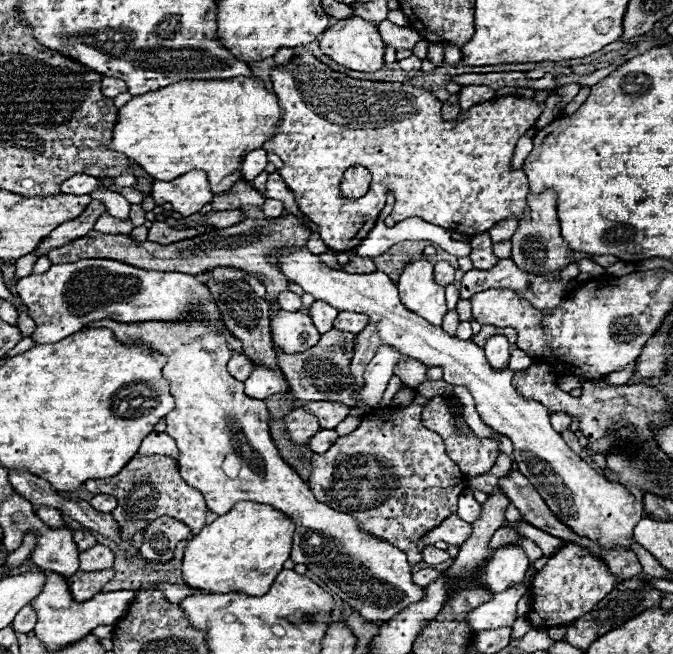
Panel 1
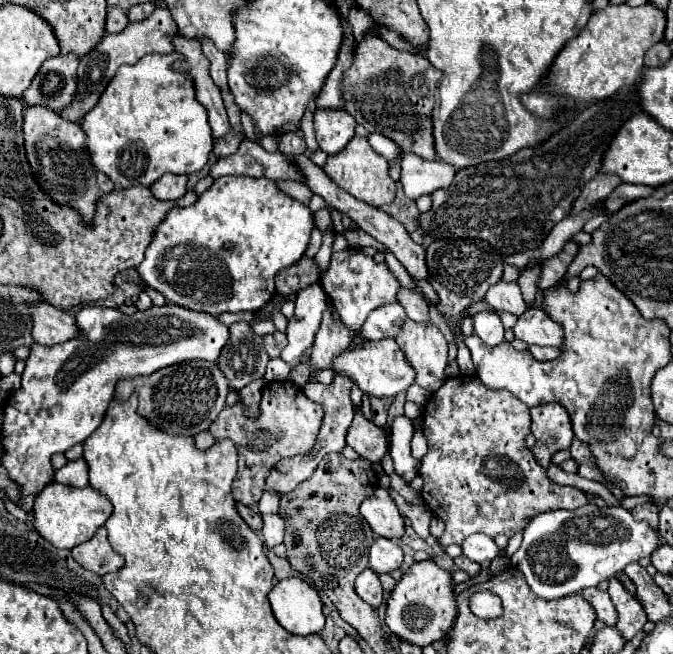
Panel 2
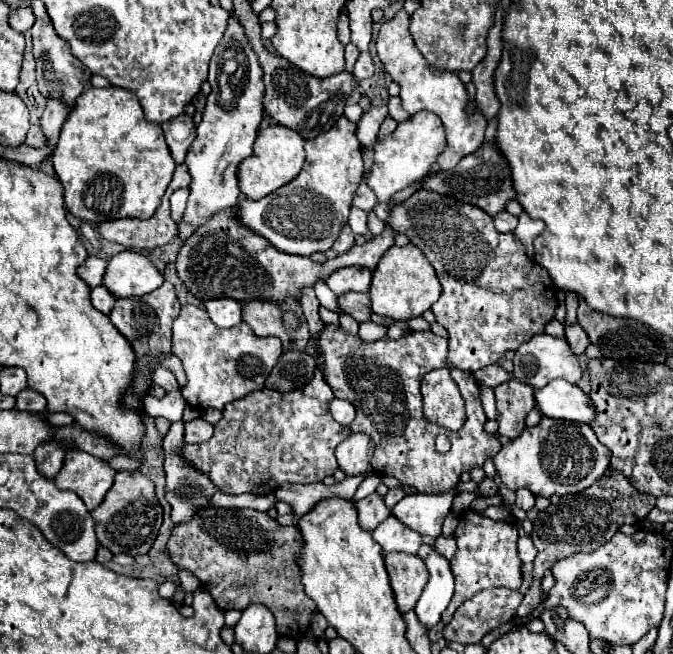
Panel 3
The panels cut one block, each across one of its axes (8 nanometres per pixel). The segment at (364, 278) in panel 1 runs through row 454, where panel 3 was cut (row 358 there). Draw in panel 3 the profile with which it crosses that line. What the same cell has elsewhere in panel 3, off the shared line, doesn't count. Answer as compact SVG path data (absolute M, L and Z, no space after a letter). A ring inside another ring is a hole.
M536 334L528 342L524 342L514 356L514 378L528 382L532 388L542 388L554 378L564 378L570 384L578 384L582 378L582 368L574 352L570 350L566 338Z

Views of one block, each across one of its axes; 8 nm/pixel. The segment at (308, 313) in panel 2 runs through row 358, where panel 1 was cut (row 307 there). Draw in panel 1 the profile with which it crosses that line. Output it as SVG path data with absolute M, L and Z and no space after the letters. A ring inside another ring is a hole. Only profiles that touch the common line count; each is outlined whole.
M290 290L280 292L278 302L280 302L280 304L282 304L282 308L284 308L284 310L288 310L288 312L298 312L298 310L302 308L300 296L298 296L298 294L294 294L294 292L290 292Z

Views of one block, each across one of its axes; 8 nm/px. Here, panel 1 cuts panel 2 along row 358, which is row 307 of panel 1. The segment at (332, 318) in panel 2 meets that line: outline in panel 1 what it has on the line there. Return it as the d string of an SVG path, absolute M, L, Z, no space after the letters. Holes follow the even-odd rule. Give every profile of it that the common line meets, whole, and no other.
M316 300L310 306L310 318L314 320L314 326L318 328L318 332L322 332L322 334L328 332L328 330L332 330L336 316L338 316L338 310L330 308L330 304L326 304L322 300Z

